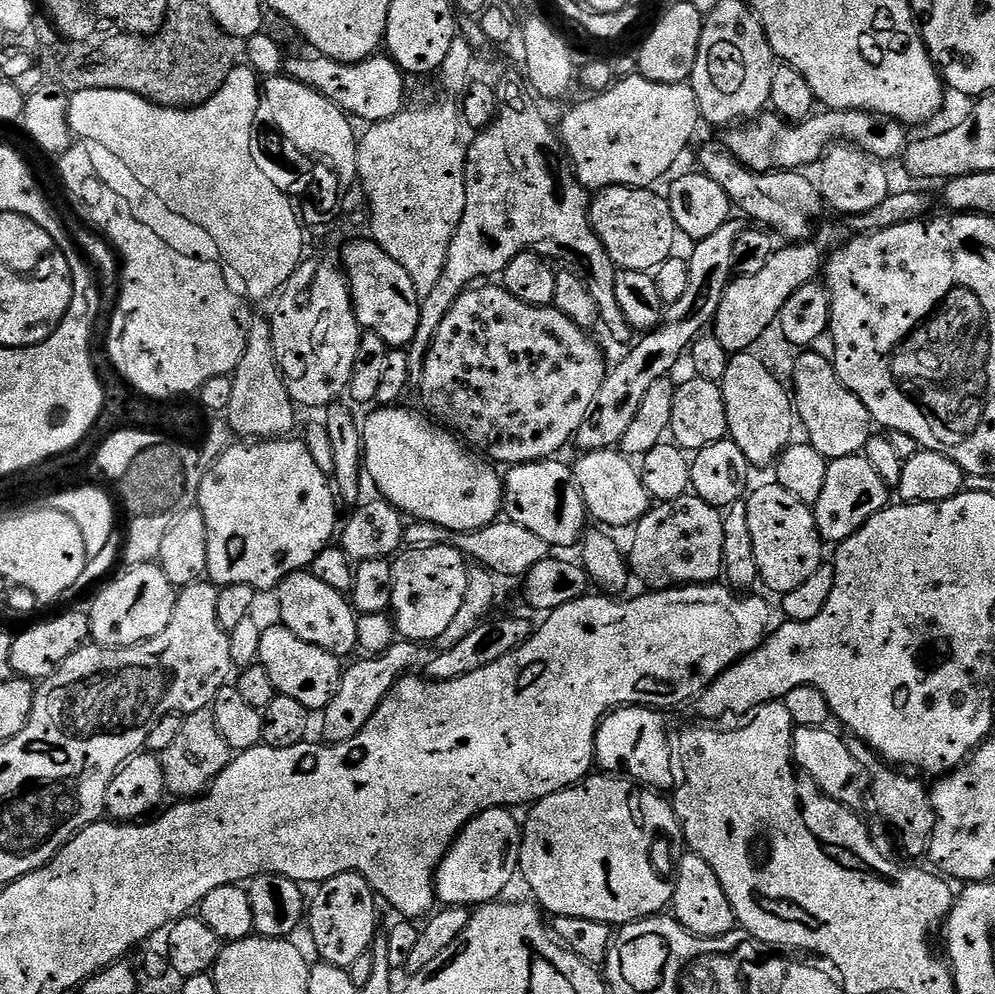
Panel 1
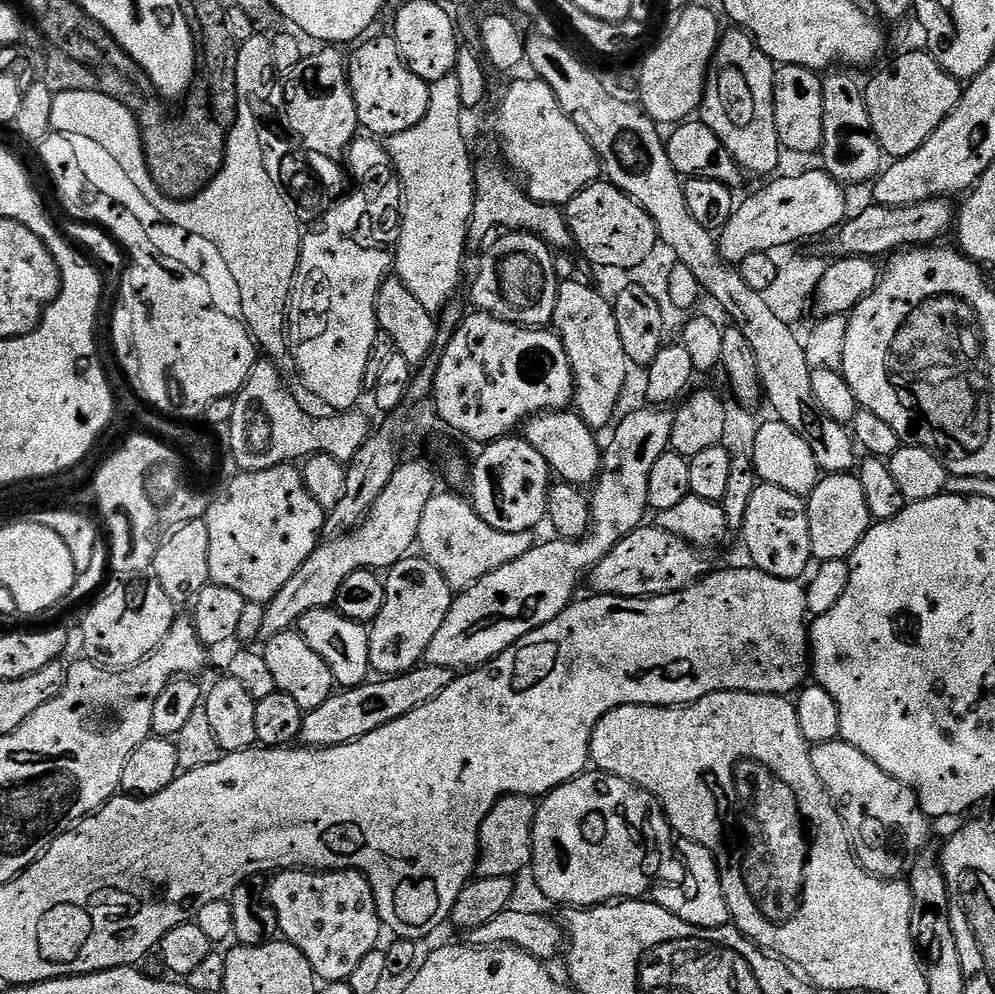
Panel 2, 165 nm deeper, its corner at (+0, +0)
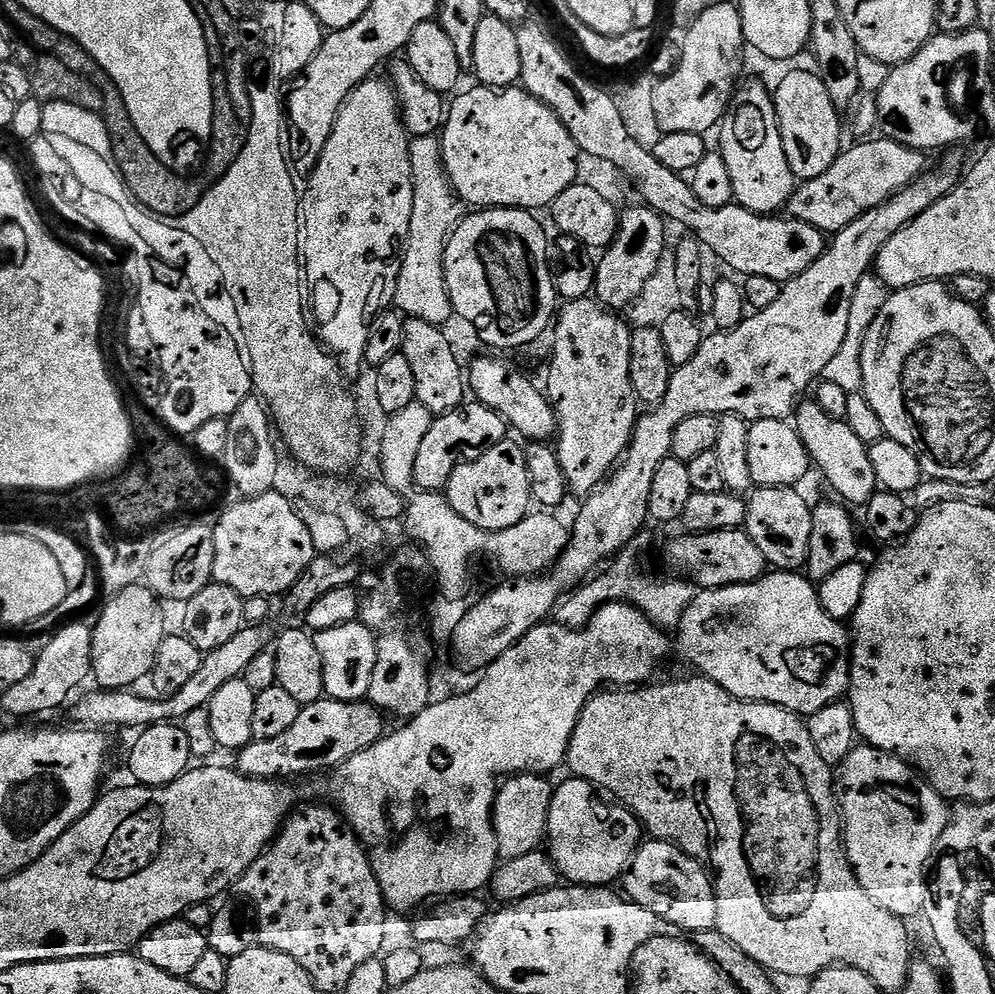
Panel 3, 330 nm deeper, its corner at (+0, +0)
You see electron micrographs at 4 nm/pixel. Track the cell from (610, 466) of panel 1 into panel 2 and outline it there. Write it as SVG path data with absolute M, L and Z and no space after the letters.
M561 410L559 412L540 412L531 416L522 425L522 438L542 458L546 458L549 469L556 472L565 484L588 486L595 481L600 474L600 458L602 455L601 445L596 445L593 429L589 428L586 421L575 410Z

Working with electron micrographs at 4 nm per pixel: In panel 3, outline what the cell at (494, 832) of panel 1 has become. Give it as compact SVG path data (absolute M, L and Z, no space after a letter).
M517 774L507 777L496 789L492 825L496 831L496 845L504 860L522 858L522 854L537 851L545 843L554 788L544 780L547 779L540 774Z

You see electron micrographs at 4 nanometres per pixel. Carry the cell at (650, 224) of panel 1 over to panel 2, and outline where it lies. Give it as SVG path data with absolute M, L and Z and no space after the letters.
M597 182L586 186L574 199L566 206L568 218L568 228L572 232L575 247L580 247L580 252L596 267L596 270L603 270L606 266L622 267L629 269L638 266L639 263L646 261L646 258L654 250L658 243L654 218L634 202L620 188L615 188L613 184L607 182Z

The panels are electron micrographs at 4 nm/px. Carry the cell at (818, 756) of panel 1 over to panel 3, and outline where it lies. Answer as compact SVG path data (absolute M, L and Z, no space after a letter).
M867 746L853 748L844 763L839 765L838 788L842 793L844 851L848 853L848 862L852 865L860 888L866 890L866 894L870 894L870 898L874 898L882 910L890 910L890 914L901 918L919 917L928 893L926 873L932 851L950 823L949 801L938 795L911 764L891 752Z

